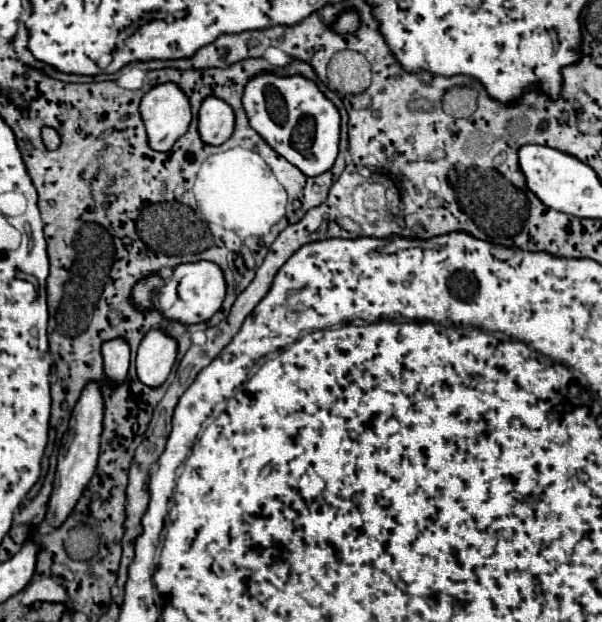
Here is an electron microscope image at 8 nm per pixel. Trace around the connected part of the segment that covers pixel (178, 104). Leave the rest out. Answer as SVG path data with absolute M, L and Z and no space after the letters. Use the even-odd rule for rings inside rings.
M160 84L148 90L140 102L140 114L146 126L148 146L158 152L172 150L192 120L188 98L176 84Z

